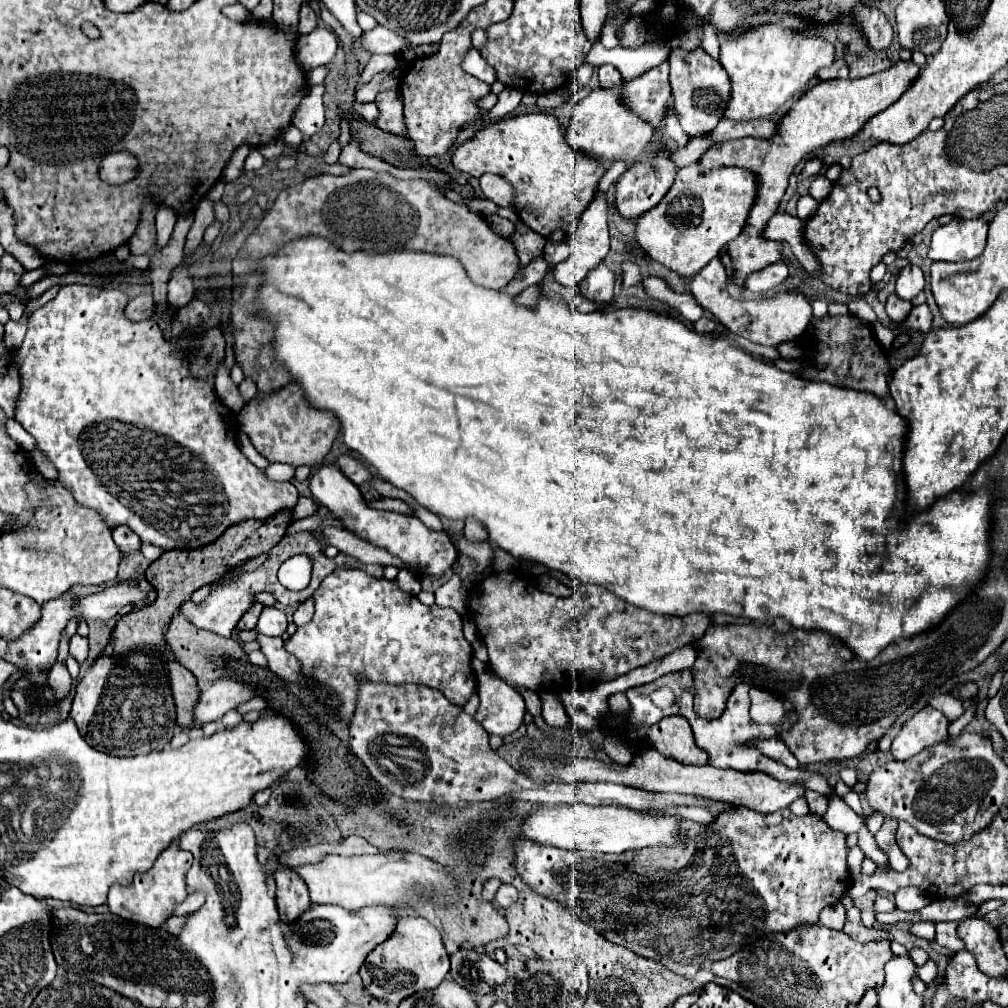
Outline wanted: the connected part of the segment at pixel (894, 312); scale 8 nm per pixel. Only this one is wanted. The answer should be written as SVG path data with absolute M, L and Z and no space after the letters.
M891 295L891 297L887 299L887 305L885 305L885 307L887 307L889 319L891 319L893 323L897 323L899 327L905 323L909 311L913 309L913 305L911 305L909 301L901 301L897 295Z

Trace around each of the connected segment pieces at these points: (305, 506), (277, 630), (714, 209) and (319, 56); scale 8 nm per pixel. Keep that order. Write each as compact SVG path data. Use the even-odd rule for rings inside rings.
M299 497L297 505L291 509L291 515L295 515L295 521L297 521L297 519L303 519L303 517L311 517L315 511L317 511L317 503L313 499Z
M265 607L257 621L257 631L263 635L283 635L285 629L287 629L285 613L275 607Z
M699 163L679 169L671 191L661 203L637 219L637 243L653 261L687 281L717 257L723 245L741 233L755 199L755 189L755 175L747 169L719 167L703 171Z
M313 29L307 35L299 35L297 41L297 63L311 71L319 65L327 65L337 51L337 37L331 29Z

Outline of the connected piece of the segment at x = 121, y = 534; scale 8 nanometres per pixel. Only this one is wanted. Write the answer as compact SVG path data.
M127 525L113 529L113 539L115 539L117 547L121 549L121 553L133 553L133 551L141 549L141 539L131 529L127 529Z

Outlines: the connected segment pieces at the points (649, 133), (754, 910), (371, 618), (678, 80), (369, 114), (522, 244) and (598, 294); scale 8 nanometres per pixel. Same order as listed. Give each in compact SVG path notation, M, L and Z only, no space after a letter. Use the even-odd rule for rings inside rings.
M599 87L575 105L575 113L567 129L567 141L571 147L597 157L603 155L607 159L635 163L637 157L651 145L655 133L657 131L651 123L639 119L639 115L633 115L633 111L621 103L621 87Z
M737 807L717 813L711 825L687 819L683 823L687 823L683 843L623 855L555 849L527 839L513 839L513 865L537 895L567 905L607 941L659 961L673 971L679 961L679 973L685 977L693 977L705 961L727 959L767 933L787 933L801 925L819 923L821 909L837 905L851 885L845 835L831 831L819 815L797 817L789 809L761 815Z
M339 569L335 575L327 575L319 589L313 593L315 599L315 615L313 619L299 627L287 641L285 651L297 657L301 665L301 675L307 681L313 681L311 687L301 687L299 683L289 683L289 687L297 693L303 705L309 707L313 715L319 717L323 725L339 725L349 727L351 719L355 715L355 703L357 693L361 687L361 679L365 677L371 683L391 683L391 685L403 685L403 683L415 683L425 685L431 689L437 689L445 693L445 697L455 703L457 707L463 707L471 695L477 691L477 677L471 671L471 657L473 649L469 641L463 637L461 629L461 617L455 609L441 609L437 605L423 605L415 595L403 593L393 581L387 579L375 579L359 569ZM315 689L335 693L339 697L337 707L329 707Z
M697 47L695 51L673 49L667 61L673 107L683 131L689 137L701 137L703 133L711 133L719 119L723 117L723 111L727 109L727 99L731 93L729 75L723 71L721 63L707 55L701 47Z
M353 103L353 107L355 107L355 111L357 111L359 115L363 115L363 119L369 121L369 123L375 123L375 121L379 119L379 109L377 109L375 103L363 103L363 105Z
M519 221L515 227L517 229L515 229L515 235L511 237L511 243L517 249L521 265L527 265L537 255L543 255L543 245L545 245L547 239L543 235L535 233L533 229L529 229L523 221Z
M601 263L591 273L587 273L583 283L579 285L579 291L587 299L593 299L597 301L599 307L603 307L605 305L603 301L609 301L613 297L613 287L615 287L615 273L605 263Z

